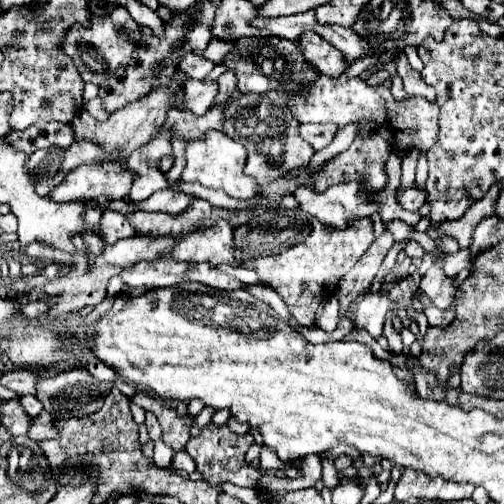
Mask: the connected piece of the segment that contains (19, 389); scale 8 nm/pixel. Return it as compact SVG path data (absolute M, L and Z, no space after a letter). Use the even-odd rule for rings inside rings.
M17 369L17 371L11 371L9 373L9 383L3 383L3 385L7 389L13 389L17 395L23 395L23 393L35 395L35 383L37 383L35 371Z

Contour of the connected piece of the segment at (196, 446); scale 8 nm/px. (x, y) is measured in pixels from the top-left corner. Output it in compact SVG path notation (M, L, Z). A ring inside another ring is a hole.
M209 423L207 427L201 429L199 437L191 437L187 443L187 453L195 459L197 469L203 473L203 479L209 485L221 485L225 481L241 487L255 487L257 479L261 477L259 471L255 471L251 465L245 463L245 453L247 449L255 443L253 435L235 435L227 429L227 425L215 425Z

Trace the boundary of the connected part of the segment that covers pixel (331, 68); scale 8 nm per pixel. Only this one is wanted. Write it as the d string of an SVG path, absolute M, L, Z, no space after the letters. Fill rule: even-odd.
M313 31L303 33L303 37L297 41L301 55L305 63L309 63L313 69L321 71L323 75L339 75L345 69L345 59L339 49L335 49L329 41L319 37Z

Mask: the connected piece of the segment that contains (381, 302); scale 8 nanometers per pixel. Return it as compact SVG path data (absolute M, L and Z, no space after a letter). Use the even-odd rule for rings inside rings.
M377 291L377 293L363 293L355 303L351 303L349 311L355 315L353 323L355 329L367 329L367 333L377 339L383 335L385 325L385 313L389 311L391 299L389 295Z

